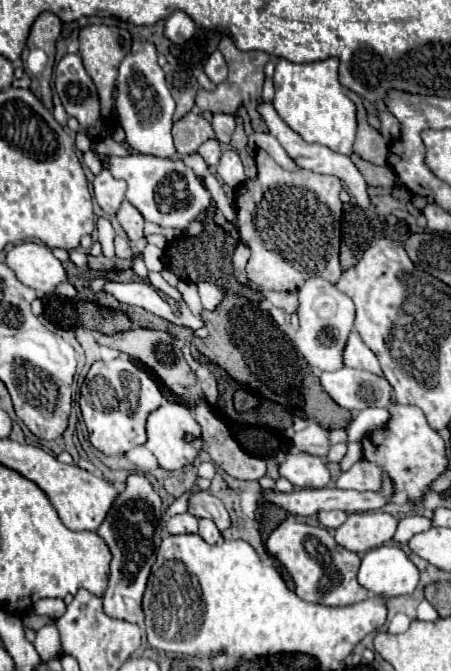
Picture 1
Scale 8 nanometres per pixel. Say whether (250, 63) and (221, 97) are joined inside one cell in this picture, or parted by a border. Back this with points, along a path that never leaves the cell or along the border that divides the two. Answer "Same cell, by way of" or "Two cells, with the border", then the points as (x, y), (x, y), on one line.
Same cell, by way of (239, 83)

